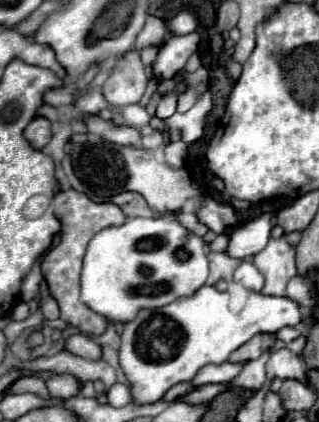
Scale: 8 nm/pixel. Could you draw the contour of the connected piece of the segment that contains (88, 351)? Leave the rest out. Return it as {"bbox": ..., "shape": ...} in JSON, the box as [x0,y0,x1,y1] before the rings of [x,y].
{"bbox":[66,333,102,361],"shape":[[[82,333],[72,335],[66,343],[66,349],[70,353],[80,355],[80,357],[90,359],[90,361],[100,361],[102,359],[102,347],[98,343],[94,343],[88,335],[82,335]]]}

